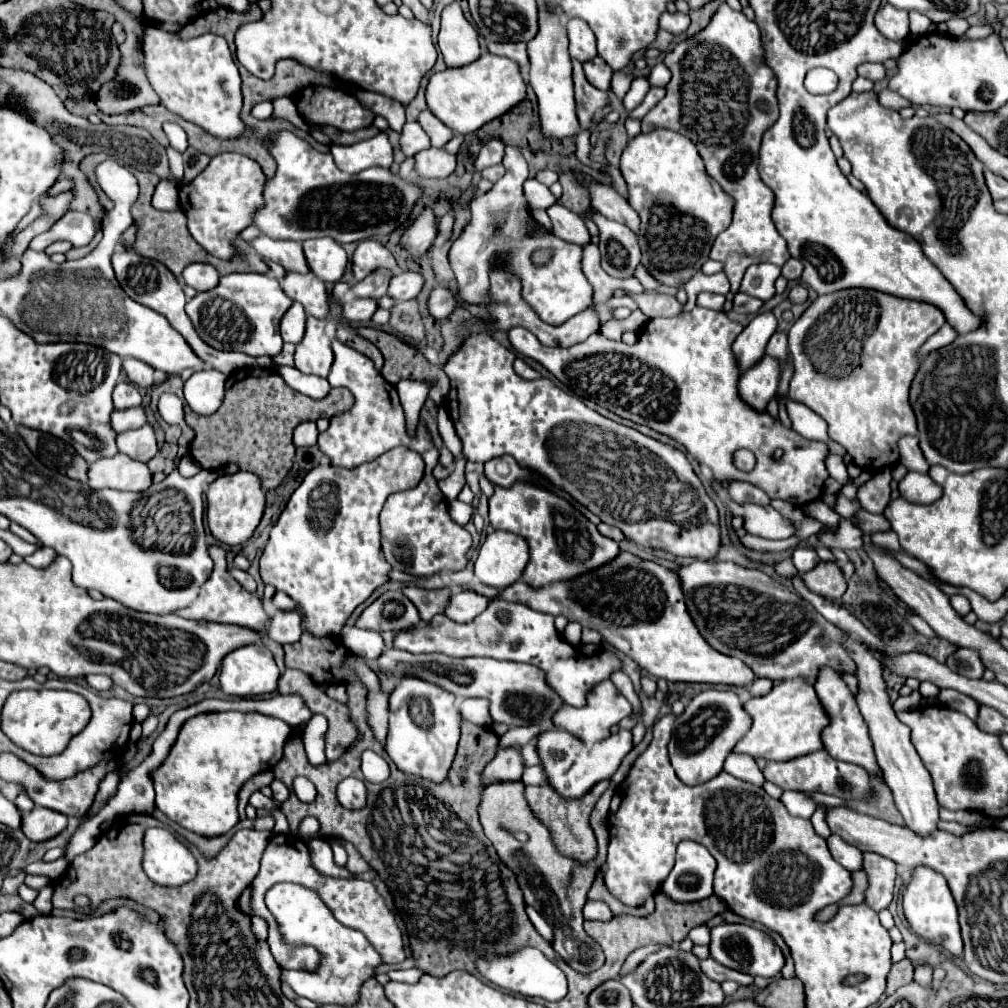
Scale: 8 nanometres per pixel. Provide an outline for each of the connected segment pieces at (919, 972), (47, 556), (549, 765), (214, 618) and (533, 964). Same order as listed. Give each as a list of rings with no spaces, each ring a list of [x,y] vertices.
[[[917,964],[917,966],[915,966],[915,980],[917,980],[921,986],[931,984],[931,974],[933,974],[933,968],[931,968],[929,964]]]
[[[39,548],[35,554],[31,554],[31,556],[27,556],[25,560],[31,564],[31,566],[35,566],[35,568],[43,568],[43,566],[47,566],[47,564],[51,564],[53,560],[55,560],[55,556],[57,556],[57,552],[55,550],[51,550],[51,548]]]
[[[557,728],[547,730],[537,738],[537,750],[541,756],[541,764],[549,774],[549,784],[561,796],[567,798],[579,798],[599,780],[611,778],[611,774],[615,774],[621,760],[631,748],[633,748],[631,730],[619,730],[617,734],[611,734],[609,738],[597,744],[585,744],[577,736],[569,734],[567,730],[557,730]]]
[[[209,546],[209,554],[215,562],[213,574],[211,578],[201,586],[201,592],[197,596],[197,600],[183,608],[177,610],[175,614],[183,616],[183,618],[191,618],[191,620],[209,620],[209,622],[221,622],[221,624],[239,624],[245,628],[251,628],[255,632],[263,632],[267,626],[267,612],[263,610],[261,600],[257,598],[257,594],[247,592],[229,572],[227,572],[227,562],[225,562],[225,550],[221,546]]]
[[[523,948],[505,956],[495,956],[493,960],[479,956],[477,958],[477,970],[481,976],[485,976],[489,982],[509,988],[511,992],[523,994],[523,996],[539,996],[545,1000],[561,1000],[567,994],[567,978],[565,974],[543,956],[543,952],[535,948]]]

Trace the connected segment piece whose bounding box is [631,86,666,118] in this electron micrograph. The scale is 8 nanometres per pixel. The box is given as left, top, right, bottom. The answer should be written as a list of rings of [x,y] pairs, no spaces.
[[[651,86],[649,88],[649,92],[647,92],[647,96],[645,96],[645,100],[631,112],[631,118],[643,118],[657,102],[663,98],[666,94],[665,88],[657,88],[657,86]]]

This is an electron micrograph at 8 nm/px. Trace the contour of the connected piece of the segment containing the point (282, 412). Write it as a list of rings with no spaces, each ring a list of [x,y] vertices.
[[[243,368],[227,378],[227,392],[223,406],[211,416],[199,416],[185,406],[189,414],[189,426],[195,432],[191,440],[191,456],[205,470],[219,470],[231,462],[237,462],[241,470],[257,474],[265,490],[277,488],[293,466],[295,444],[293,430],[303,420],[333,418],[353,406],[353,394],[347,388],[333,388],[323,400],[313,400],[301,392],[295,392],[271,368]]]

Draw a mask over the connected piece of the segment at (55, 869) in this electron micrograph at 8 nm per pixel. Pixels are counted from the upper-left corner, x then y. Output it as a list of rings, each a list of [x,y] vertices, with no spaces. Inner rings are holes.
[[[59,858],[59,860],[53,860],[53,862],[35,862],[31,866],[27,866],[27,874],[45,874],[49,876],[51,880],[59,880],[67,870],[67,860],[65,858]]]

